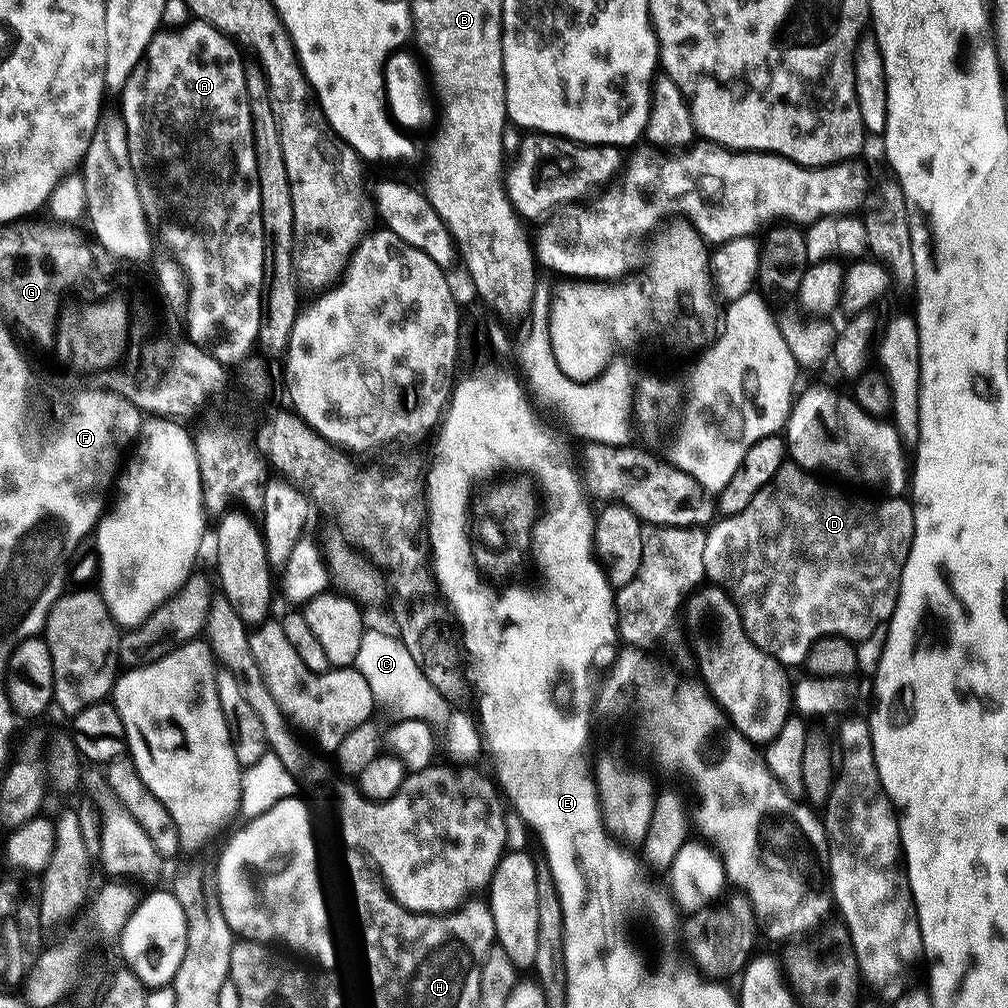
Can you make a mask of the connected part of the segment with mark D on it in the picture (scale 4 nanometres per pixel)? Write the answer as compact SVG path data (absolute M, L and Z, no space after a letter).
M786 462L774 477L758 494L754 494L750 506L746 510L738 510L738 514L717 519L707 529L706 551L704 567L705 577L713 585L723 586L740 607L740 617L749 638L762 650L766 650L776 660L785 666L791 664L803 665L808 658L812 643L824 636L844 636L847 640L859 642L865 640L878 627L887 625L892 618L892 611L896 608L900 593L900 579L902 570L906 566L906 558L910 554L910 546L914 538L914 510L911 503L904 498L876 498L880 500L855 500L828 484L819 480L819 475L809 469L800 467L795 462Z

